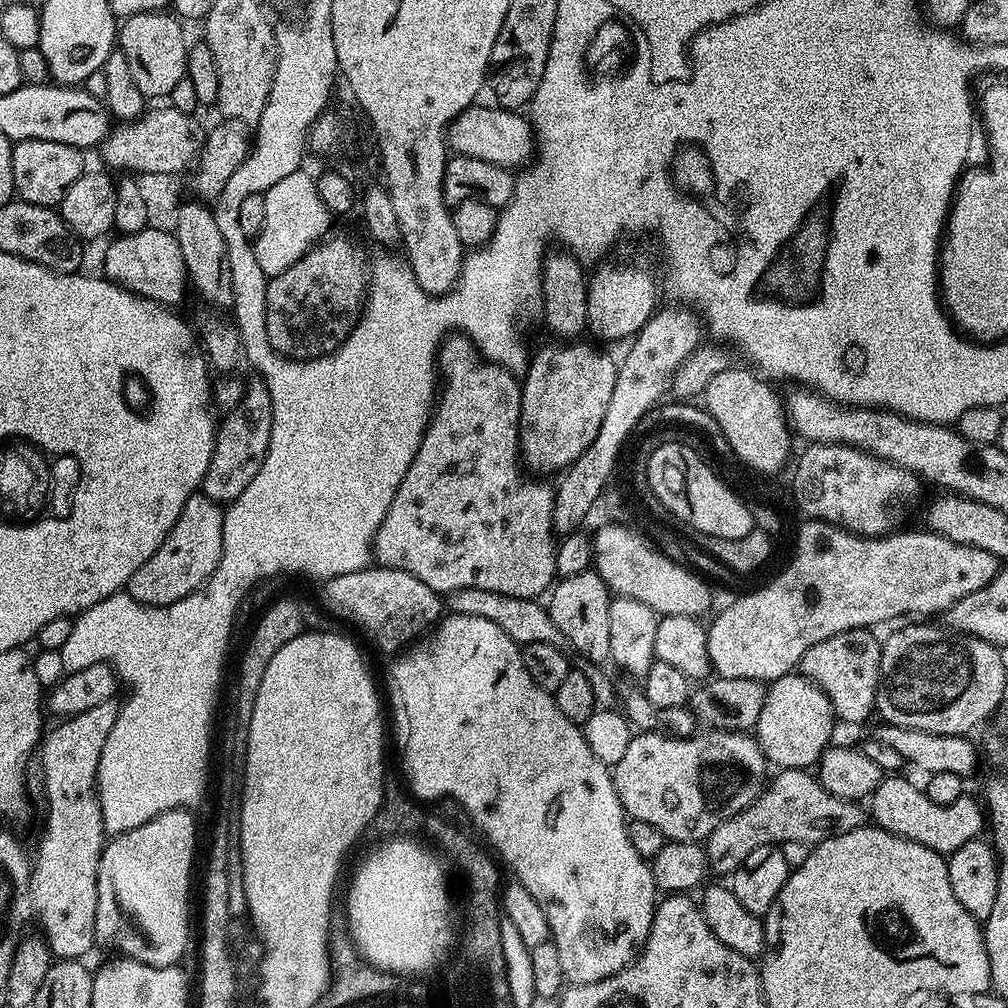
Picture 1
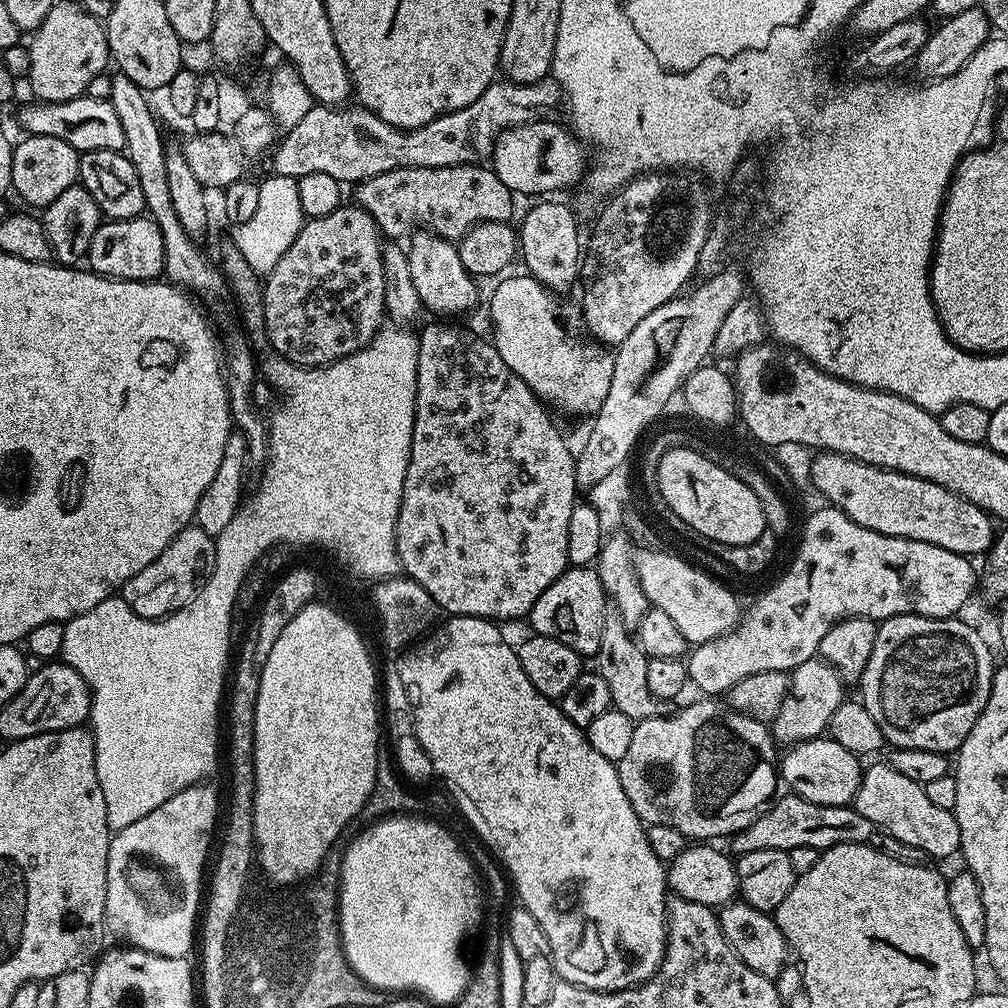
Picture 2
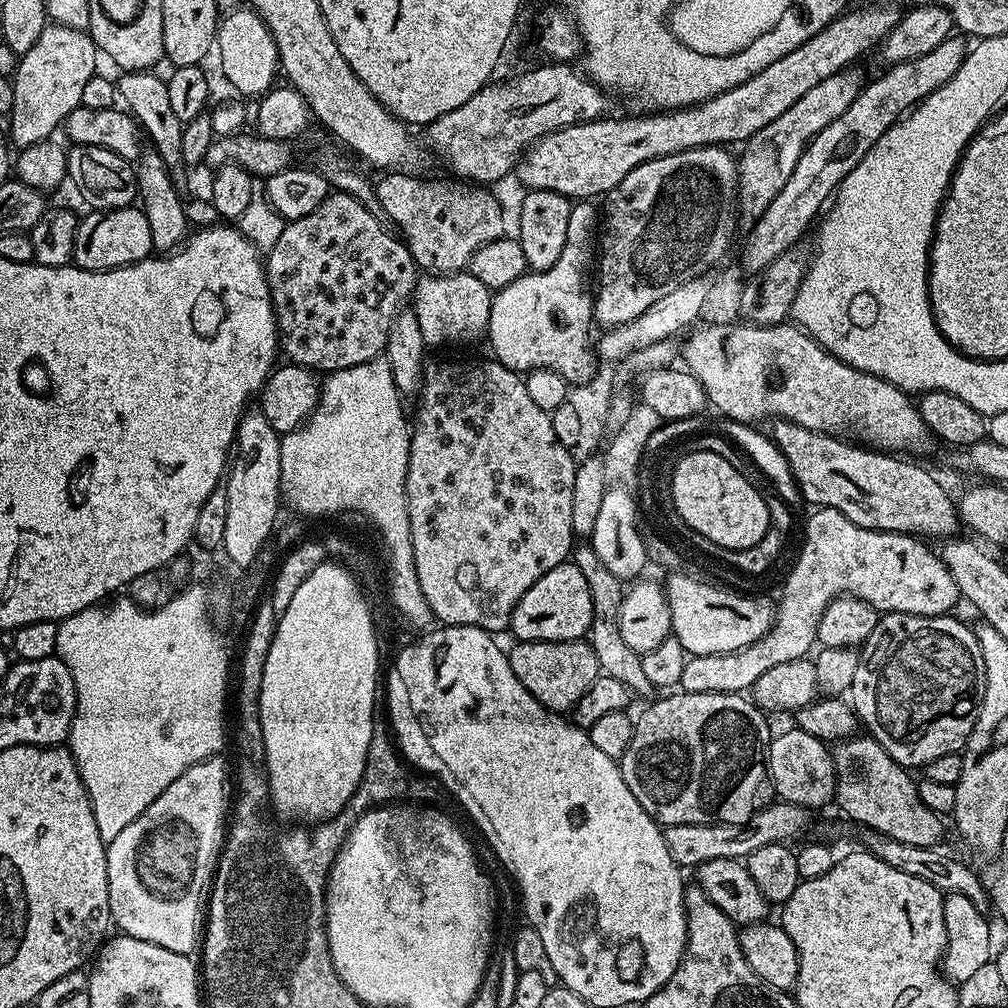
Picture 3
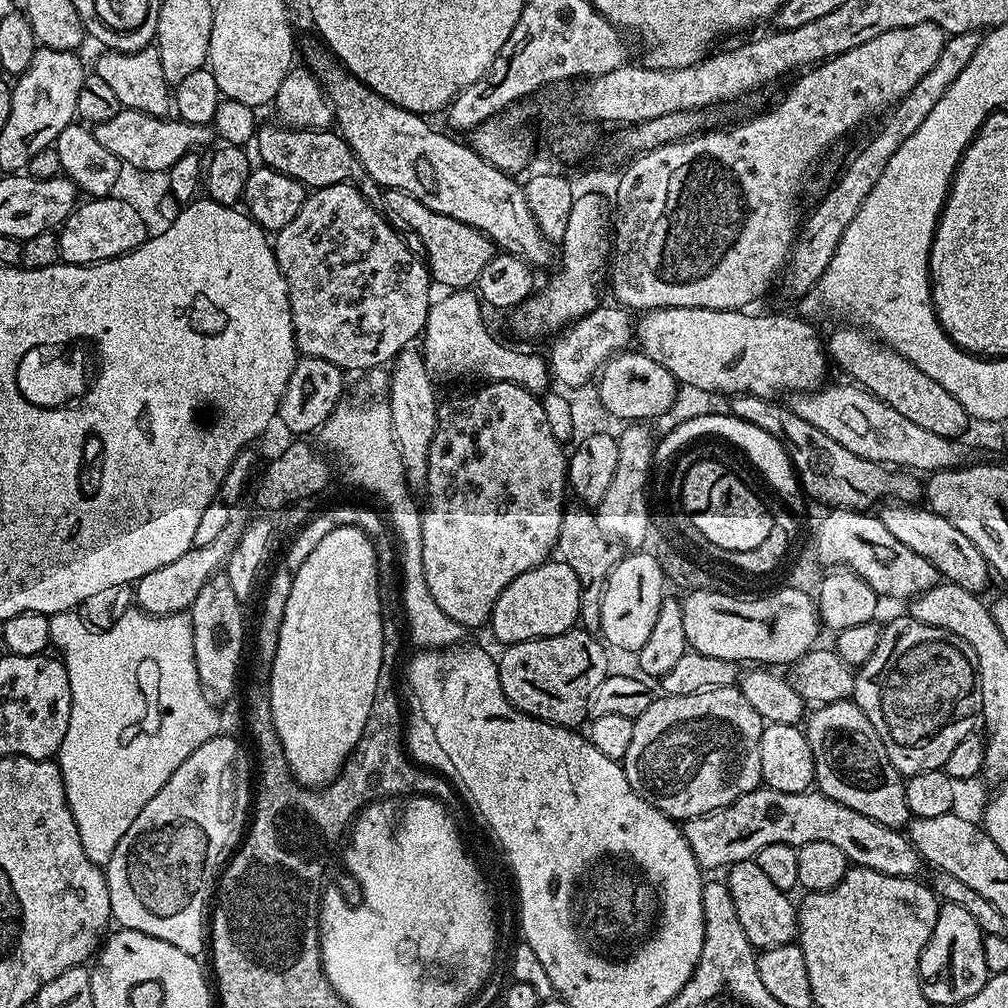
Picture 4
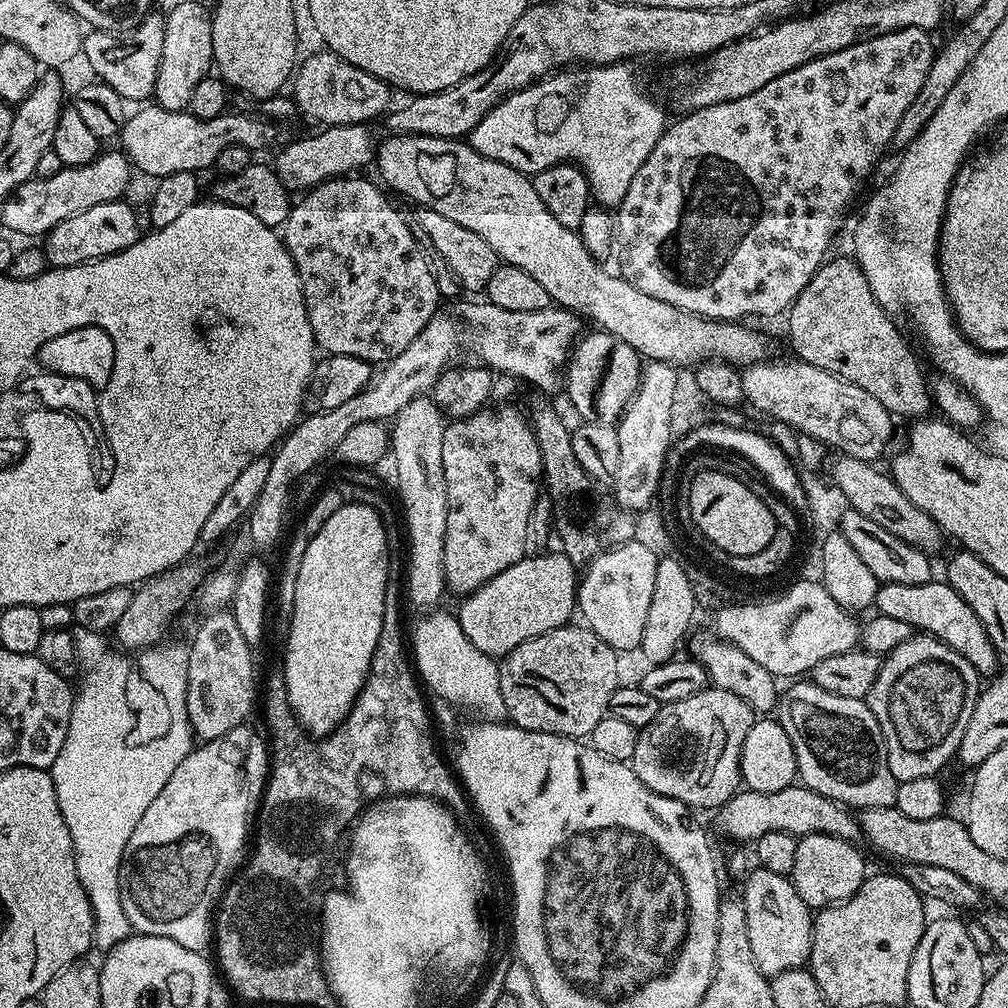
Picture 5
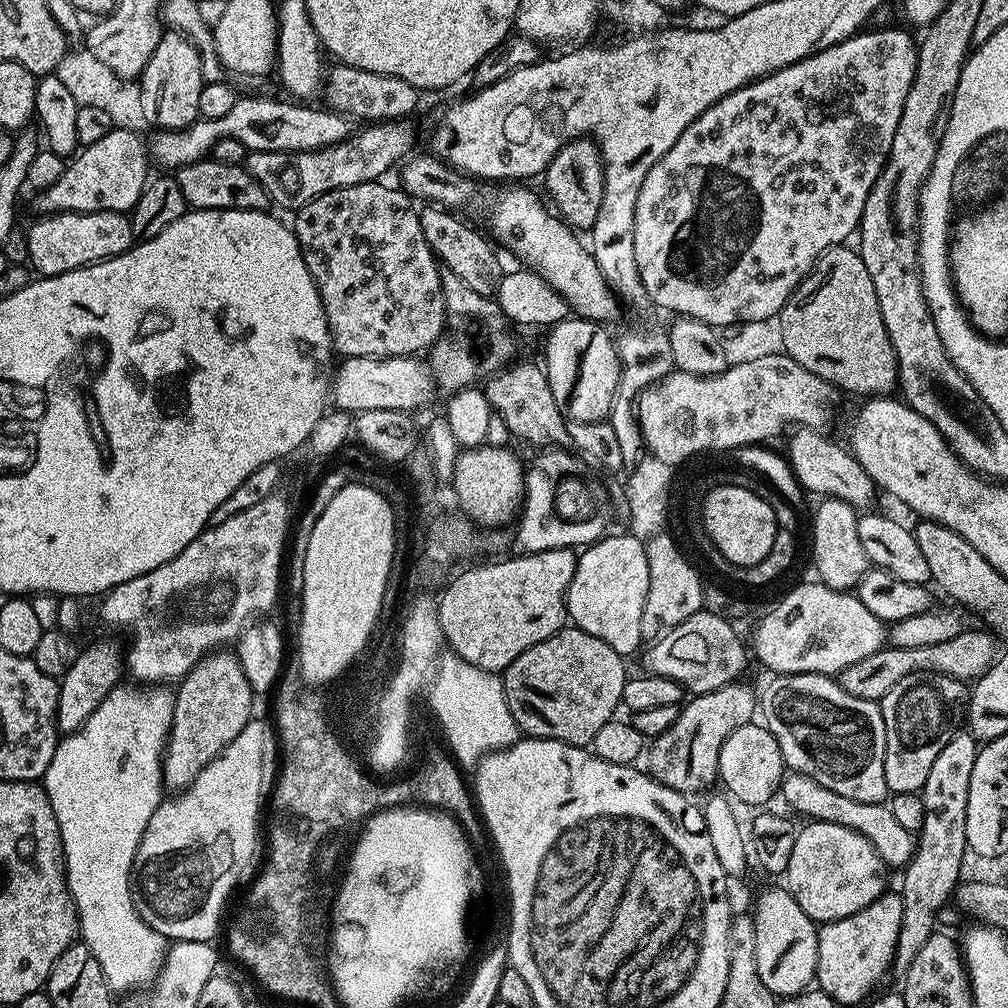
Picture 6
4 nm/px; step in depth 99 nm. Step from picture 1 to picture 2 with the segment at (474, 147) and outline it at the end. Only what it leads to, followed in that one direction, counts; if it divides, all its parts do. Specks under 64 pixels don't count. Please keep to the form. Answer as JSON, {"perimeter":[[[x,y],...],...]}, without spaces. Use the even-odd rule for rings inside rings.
{"perimeter":[[[541,118],[533,120],[530,124],[519,124],[516,128],[508,128],[496,139],[496,144],[492,147],[490,166],[498,174],[498,178],[502,178],[502,182],[506,182],[506,186],[513,194],[520,195],[521,192],[524,196],[536,196],[532,198],[544,198],[549,194],[560,194],[556,192],[570,187],[571,184],[578,183],[579,180],[581,183],[582,177],[585,175],[585,145],[563,123],[561,123],[562,125],[555,124],[554,121],[548,119],[552,118]]]}

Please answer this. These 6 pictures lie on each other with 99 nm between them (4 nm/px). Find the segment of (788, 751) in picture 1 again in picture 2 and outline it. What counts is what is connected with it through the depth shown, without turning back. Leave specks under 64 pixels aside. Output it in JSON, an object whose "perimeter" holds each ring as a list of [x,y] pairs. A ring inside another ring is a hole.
{"perimeter":[[[813,658],[802,662],[802,666],[792,669],[788,697],[778,710],[775,720],[771,721],[770,731],[773,737],[784,746],[823,737],[827,733],[830,718],[834,718],[834,710],[838,710],[838,706],[846,699],[844,691],[844,681],[825,660]]]}

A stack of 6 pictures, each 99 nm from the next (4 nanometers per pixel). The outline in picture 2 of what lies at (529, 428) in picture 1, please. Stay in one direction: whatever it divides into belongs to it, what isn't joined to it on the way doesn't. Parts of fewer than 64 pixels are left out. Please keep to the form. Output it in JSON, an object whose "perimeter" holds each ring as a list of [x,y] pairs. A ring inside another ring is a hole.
{"perimeter":[[[527,274],[512,275],[505,275],[499,281],[501,284],[492,292],[492,333],[490,333],[490,339],[495,344],[498,354],[502,354],[502,362],[506,362],[510,366],[510,370],[514,370],[514,374],[518,374],[518,378],[522,378],[522,382],[526,382],[526,386],[530,386],[532,393],[545,405],[551,406],[553,404],[558,411],[569,412],[572,416],[591,417],[602,406],[602,402],[606,402],[606,393],[610,390],[610,378],[614,378],[615,355],[599,340],[593,340],[589,336],[587,328],[584,327],[584,314],[579,303],[571,304],[570,301],[564,300],[568,298],[542,287],[532,276]]]}

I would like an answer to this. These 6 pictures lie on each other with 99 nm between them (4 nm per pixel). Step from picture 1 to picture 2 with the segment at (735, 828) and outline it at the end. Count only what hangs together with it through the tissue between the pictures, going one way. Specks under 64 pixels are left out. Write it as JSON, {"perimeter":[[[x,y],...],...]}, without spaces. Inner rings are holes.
{"perimeter":[[[795,794],[782,796],[771,806],[765,807],[757,815],[753,824],[746,826],[741,832],[737,832],[731,837],[733,853],[743,854],[754,850],[782,850],[788,853],[792,848],[798,846],[814,846],[823,850],[839,844],[871,844],[878,845],[886,854],[909,864],[919,864],[925,859],[922,850],[906,846],[906,842],[898,842],[898,838],[893,836],[882,835],[880,829],[874,826],[874,822],[870,822],[870,818],[862,818],[862,814],[858,814],[855,806],[847,804],[822,806],[814,802],[806,802],[806,798]]]}

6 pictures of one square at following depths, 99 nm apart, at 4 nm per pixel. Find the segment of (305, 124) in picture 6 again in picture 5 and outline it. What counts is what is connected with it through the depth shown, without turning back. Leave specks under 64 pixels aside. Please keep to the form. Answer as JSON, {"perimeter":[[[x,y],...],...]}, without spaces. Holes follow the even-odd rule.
{"perimeter":[[[155,102],[149,103],[142,106],[138,114],[125,119],[118,137],[119,151],[128,157],[129,164],[137,173],[145,172],[151,178],[159,178],[179,172],[203,173],[203,168],[211,169],[215,165],[218,154],[222,154],[226,146],[246,146],[257,150],[275,138],[276,132],[272,129],[275,127],[267,119],[232,111],[225,111],[218,118],[203,120],[187,110],[175,112],[161,108]]]}

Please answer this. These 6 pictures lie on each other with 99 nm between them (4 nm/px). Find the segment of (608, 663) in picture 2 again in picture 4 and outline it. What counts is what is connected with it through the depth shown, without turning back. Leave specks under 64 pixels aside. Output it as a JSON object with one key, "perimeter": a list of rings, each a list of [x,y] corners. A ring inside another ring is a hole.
{"perimeter":[[[588,506],[565,507],[562,514],[562,526],[558,526],[558,542],[555,555],[578,577],[580,587],[580,618],[583,631],[599,633],[602,618],[602,594],[608,585],[610,574],[616,563],[624,559],[626,552],[616,540],[611,540],[598,526],[595,511]]]}

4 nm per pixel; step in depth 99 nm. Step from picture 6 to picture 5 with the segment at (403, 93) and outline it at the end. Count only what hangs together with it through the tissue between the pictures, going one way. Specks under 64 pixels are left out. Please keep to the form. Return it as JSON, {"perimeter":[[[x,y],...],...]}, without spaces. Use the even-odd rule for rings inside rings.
{"perimeter":[[[319,51],[299,61],[290,84],[290,95],[301,113],[305,112],[310,119],[317,120],[320,126],[368,124],[380,115],[383,117],[393,107],[394,92],[385,80],[374,78],[374,74],[366,74],[366,70],[358,70],[358,66],[350,66],[350,62],[338,54]]]}

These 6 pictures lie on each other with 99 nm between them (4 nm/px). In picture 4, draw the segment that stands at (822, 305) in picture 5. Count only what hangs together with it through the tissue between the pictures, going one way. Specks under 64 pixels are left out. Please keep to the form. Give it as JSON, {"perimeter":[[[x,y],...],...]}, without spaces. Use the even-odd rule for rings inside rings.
{"perimeter":[[[848,326],[841,328],[844,329],[826,340],[826,352],[831,363],[835,367],[837,364],[848,375],[845,377],[849,381],[855,382],[882,402],[886,402],[886,406],[898,410],[898,414],[910,418],[910,422],[922,426],[922,430],[930,430],[933,434],[951,440],[962,436],[970,417],[962,402],[958,402],[958,398],[954,398],[950,390],[938,386],[934,378],[922,374],[922,370],[918,370],[912,362],[899,356],[887,344],[880,343],[863,331],[853,330]]]}

